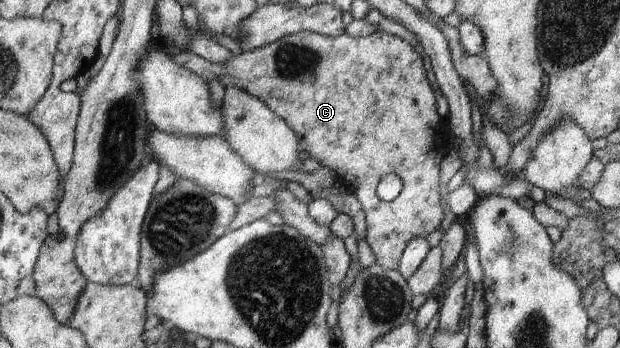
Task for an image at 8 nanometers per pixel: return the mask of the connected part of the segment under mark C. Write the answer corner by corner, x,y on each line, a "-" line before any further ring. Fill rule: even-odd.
380,30
370,33
365,37
351,37
344,32
340,36
330,38
312,31
302,31
291,35
286,35
281,39
275,40
263,47
233,55
230,60
225,63
211,63
209,60
198,56
192,51
176,52
170,50
171,60
192,71
195,75
203,78
208,84
216,79
225,90
228,87
236,87
240,90
251,94
260,103
264,103
277,117
280,117
294,132
297,138
298,148
306,154
310,154
309,158
313,158
316,162
320,162
321,166
326,166
330,170
334,170
337,180
342,182
343,187
349,187
349,191
355,194
358,202
361,204
362,210
366,217
366,234
363,238
374,253
375,262
381,264
383,268
396,269
399,265
400,257
408,243
416,237
427,237
434,230
443,228
450,219
444,203
441,200
441,190
439,189
439,168
443,156
450,150
448,136
448,126
446,121
440,118
436,111
436,98
434,92
426,78
426,70
422,63
422,56
408,43
408,41
391,35
386,31
-
390,173
396,174
402,179
402,188
400,194
394,201
383,201
378,198
376,187
378,183
388,176

